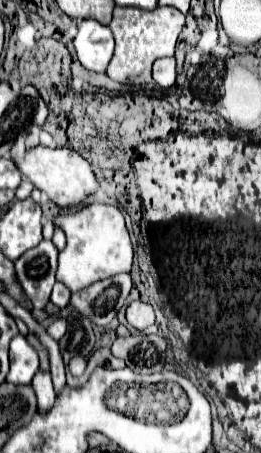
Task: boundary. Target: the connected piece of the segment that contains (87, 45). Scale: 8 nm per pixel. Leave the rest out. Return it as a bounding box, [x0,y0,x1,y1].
[73,20,113,72]

